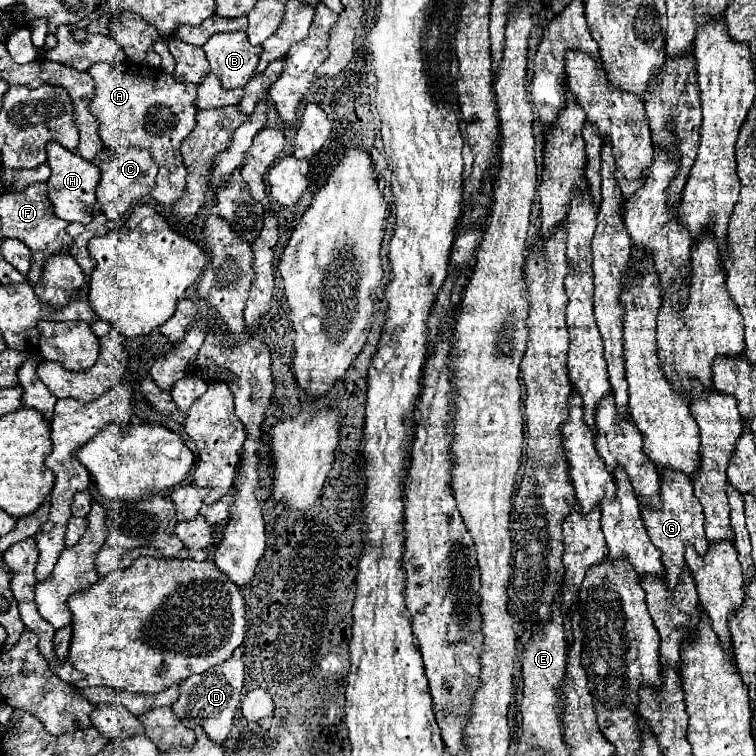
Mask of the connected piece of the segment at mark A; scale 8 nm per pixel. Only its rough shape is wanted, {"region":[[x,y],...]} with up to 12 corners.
{"region":[[143,64],[89,68],[105,146],[149,148],[153,200],[185,192],[197,84]]}

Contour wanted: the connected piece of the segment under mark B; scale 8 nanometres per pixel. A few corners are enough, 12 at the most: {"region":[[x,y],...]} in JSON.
{"region":[[219,32],[203,50],[225,90],[255,74],[261,46]]}

